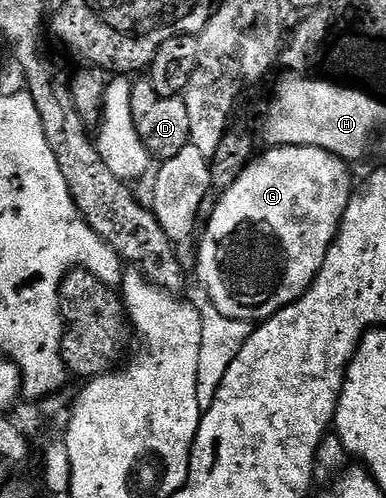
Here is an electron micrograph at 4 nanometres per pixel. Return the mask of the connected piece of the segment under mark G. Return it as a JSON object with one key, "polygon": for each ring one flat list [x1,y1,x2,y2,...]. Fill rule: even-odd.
{"polygon":[[272,146,255,157,251,163,247,164,241,172,241,176,234,181,229,189,219,193,216,209,212,212,212,217,208,220,208,229,204,232,204,237,200,240,200,253,196,260,200,263,200,284,208,291,207,299,218,308,224,315,232,319,249,322,263,322,272,316,277,316,286,306,290,306,295,300,299,300,308,291,317,274,322,270,326,262,326,254,330,246,340,235,340,224,344,220,344,215,348,209,348,203,354,195,352,188,352,172,345,161,339,160,334,154,330,154,321,148,314,146]]}

